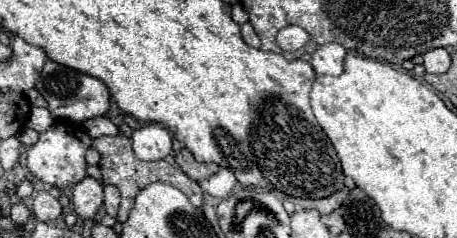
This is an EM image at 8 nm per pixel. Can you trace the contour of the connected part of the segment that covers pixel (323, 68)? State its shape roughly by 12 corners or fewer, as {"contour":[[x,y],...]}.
{"contour":[[336,42],[312,54],[312,68],[320,74],[340,76],[346,50]]}

